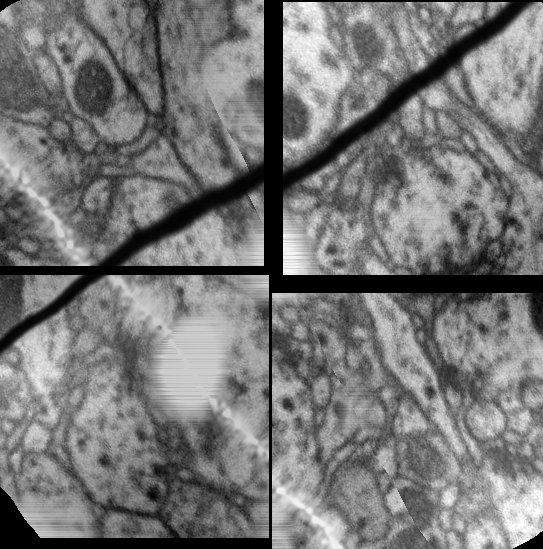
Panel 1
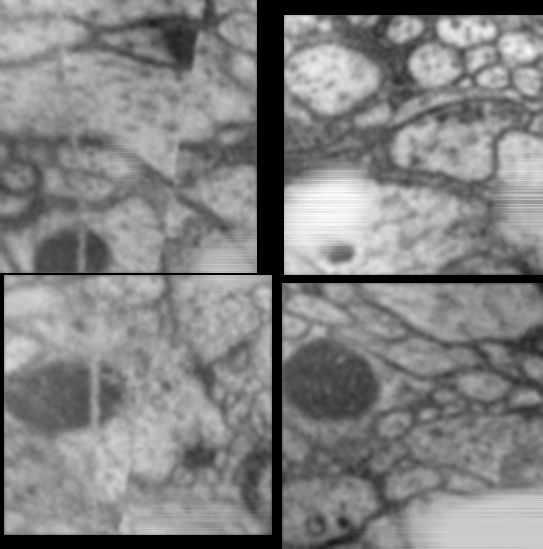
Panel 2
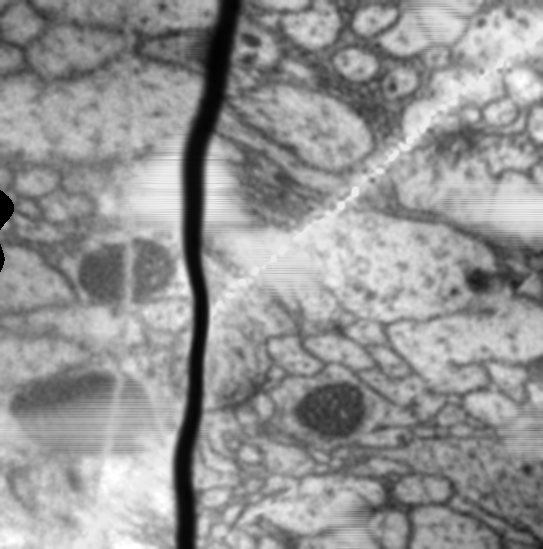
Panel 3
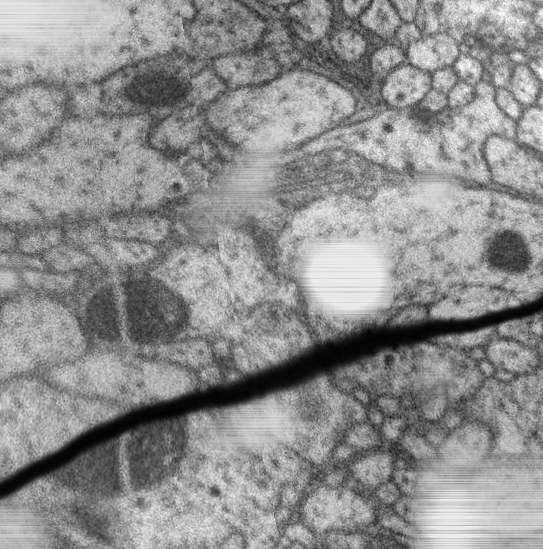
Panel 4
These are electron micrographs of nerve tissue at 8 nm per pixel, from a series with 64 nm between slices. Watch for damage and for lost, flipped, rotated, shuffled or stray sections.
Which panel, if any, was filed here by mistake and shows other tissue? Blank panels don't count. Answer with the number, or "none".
1

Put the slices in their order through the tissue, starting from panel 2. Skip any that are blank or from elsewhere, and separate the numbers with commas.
2, 3, 4

